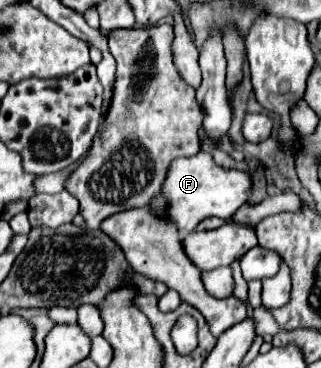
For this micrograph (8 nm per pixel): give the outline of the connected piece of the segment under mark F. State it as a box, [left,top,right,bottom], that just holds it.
[162,151,252,231]

